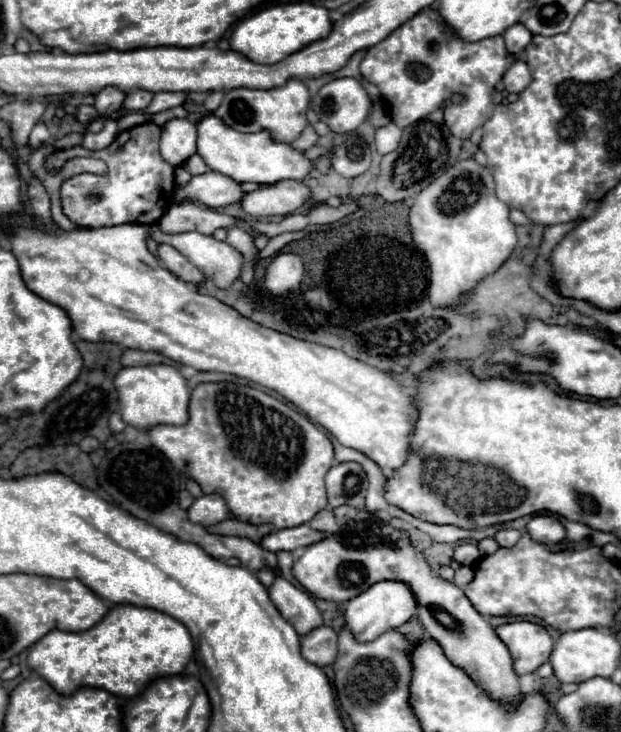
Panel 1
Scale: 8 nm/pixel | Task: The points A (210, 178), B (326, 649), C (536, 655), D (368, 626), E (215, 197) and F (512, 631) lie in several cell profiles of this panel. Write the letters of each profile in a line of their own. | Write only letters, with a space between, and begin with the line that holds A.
A E
B
C F
D

